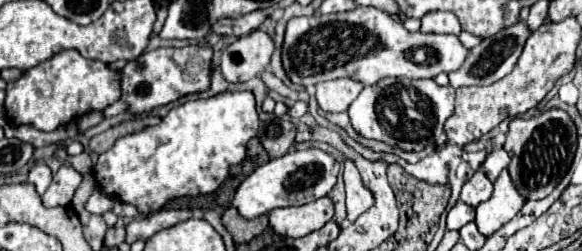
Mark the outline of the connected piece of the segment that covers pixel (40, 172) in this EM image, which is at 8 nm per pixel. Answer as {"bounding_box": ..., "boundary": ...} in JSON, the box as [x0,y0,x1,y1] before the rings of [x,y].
{"bounding_box":[28,163,52,195],"boundary":[[[44,163],[32,167],[30,173],[28,173],[28,183],[32,183],[40,195],[44,195],[44,191],[46,191],[48,185],[50,185],[50,181],[52,181],[52,171],[50,171],[50,167],[44,165]]]}

